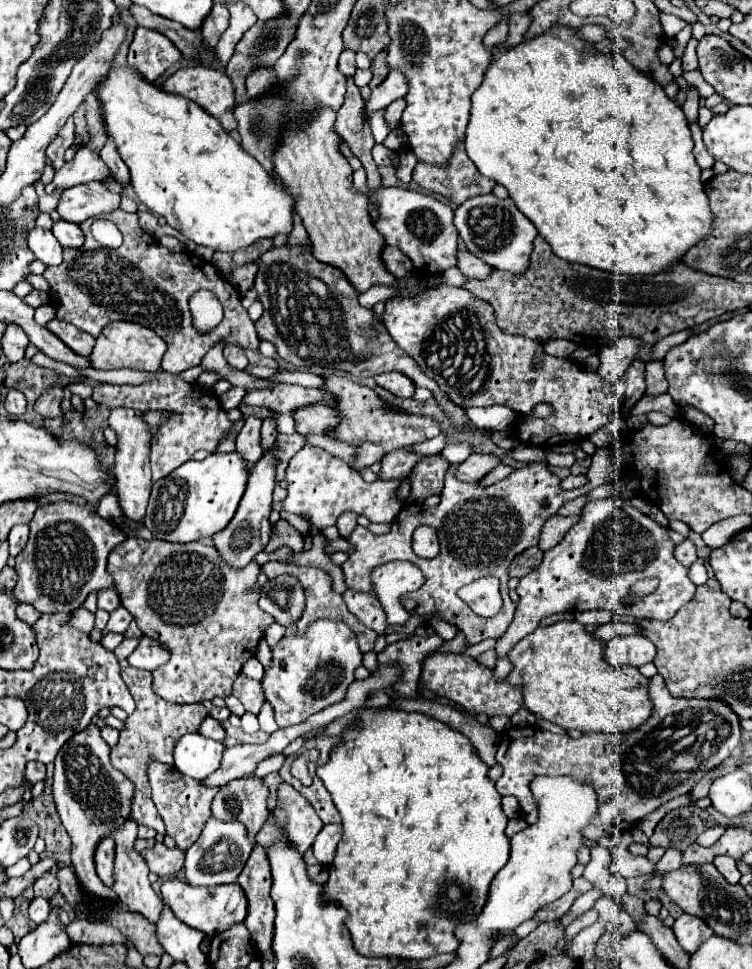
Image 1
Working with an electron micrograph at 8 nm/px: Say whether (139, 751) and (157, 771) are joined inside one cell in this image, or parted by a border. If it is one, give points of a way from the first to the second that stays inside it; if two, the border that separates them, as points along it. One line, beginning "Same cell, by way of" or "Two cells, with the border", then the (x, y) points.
Two cells, with the border (165, 825), (152, 799), (152, 788), (147, 776), (147, 766), (150, 757), (156, 758), (159, 762), (164, 762), (166, 765), (174, 765)

